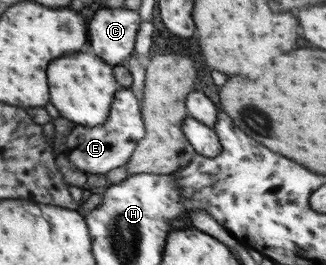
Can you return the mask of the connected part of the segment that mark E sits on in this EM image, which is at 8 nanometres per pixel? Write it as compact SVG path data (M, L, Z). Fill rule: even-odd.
M124 89L116 93L116 101L112 105L112 121L109 119L106 124L98 127L76 125L66 137L66 153L78 169L90 174L107 174L127 165L146 133L142 103L132 93L132 89Z

